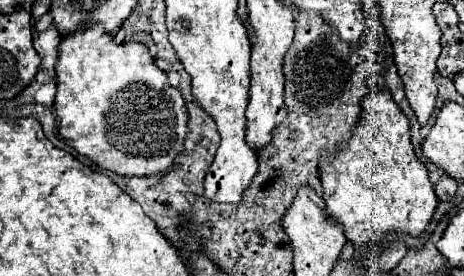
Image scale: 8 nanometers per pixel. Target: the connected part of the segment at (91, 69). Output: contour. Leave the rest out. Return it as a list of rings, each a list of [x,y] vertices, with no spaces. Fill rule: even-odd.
[[[97,24],[63,38],[55,66],[55,122],[59,134],[99,168],[119,176],[167,172],[183,152],[187,108],[177,88],[167,84],[147,48],[137,42],[117,44]]]

